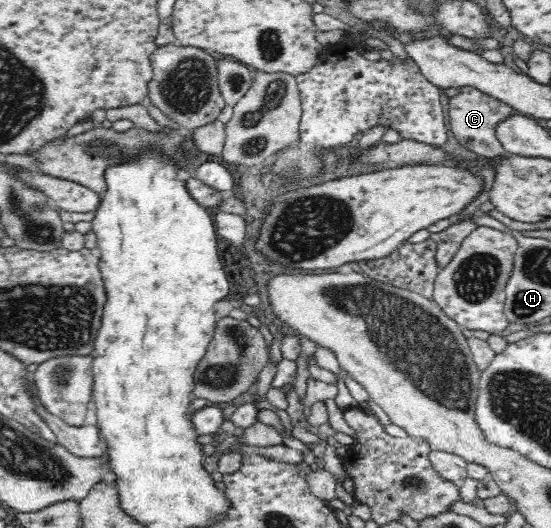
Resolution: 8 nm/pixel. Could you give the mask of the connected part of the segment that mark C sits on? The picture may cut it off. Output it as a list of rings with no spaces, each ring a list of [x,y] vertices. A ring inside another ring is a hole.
[[[460,87],[460,93],[449,99],[449,122],[459,144],[488,160],[507,154],[495,135],[495,124],[501,122],[503,118],[507,118],[514,111],[505,102],[489,96],[475,87]]]

